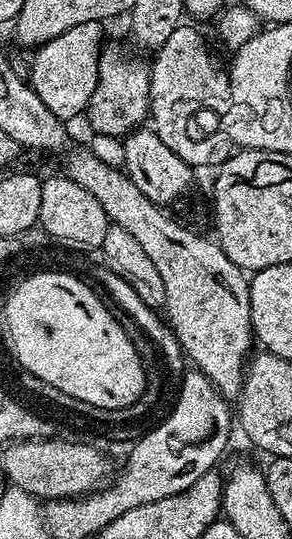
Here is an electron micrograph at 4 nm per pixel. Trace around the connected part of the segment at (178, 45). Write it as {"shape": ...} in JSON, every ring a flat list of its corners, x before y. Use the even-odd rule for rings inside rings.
{"shape":[[182,24,167,38,163,46,156,49,154,56,153,64,151,60,149,66,149,120,153,131,189,167,199,170,201,166,215,168,225,163,231,155,231,147,215,136,211,131,210,120,202,117,205,114,233,110,235,105,229,75,215,62,204,36,188,24]]}

